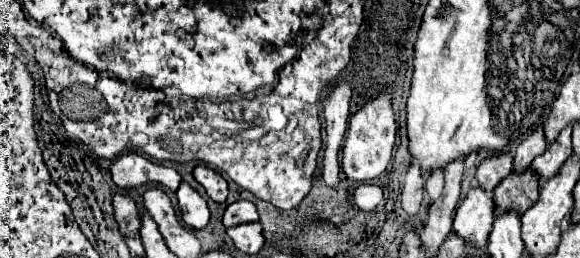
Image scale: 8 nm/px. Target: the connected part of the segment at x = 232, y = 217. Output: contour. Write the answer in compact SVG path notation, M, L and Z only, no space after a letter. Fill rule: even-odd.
M236 201L226 207L224 211L224 225L234 227L242 223L254 223L258 221L258 211L252 201Z

